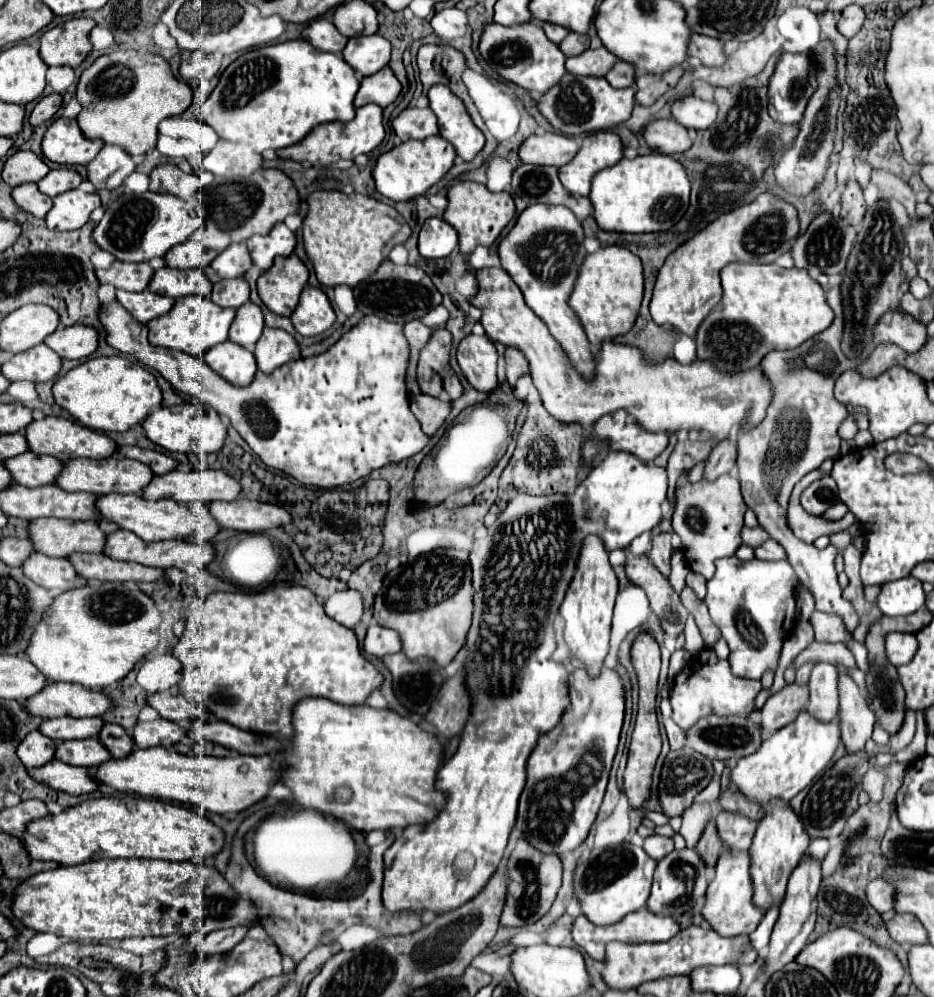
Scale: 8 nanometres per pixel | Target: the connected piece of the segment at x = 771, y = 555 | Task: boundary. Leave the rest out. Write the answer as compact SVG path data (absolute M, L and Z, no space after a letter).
M768 539L764 545L756 549L756 557L766 559L766 561L780 561L780 559L786 559L786 551L778 541Z

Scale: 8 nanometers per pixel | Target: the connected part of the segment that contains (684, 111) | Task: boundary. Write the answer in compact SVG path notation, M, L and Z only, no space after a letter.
M698 97L676 99L670 107L672 119L686 129L708 129L716 121L716 105L712 101L702 101Z

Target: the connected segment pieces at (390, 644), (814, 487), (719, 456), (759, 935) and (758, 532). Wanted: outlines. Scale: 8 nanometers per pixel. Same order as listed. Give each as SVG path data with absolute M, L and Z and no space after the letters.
M372 625L368 629L366 639L364 639L366 653L376 655L376 657L384 657L384 655L396 653L400 649L402 649L402 641L400 641L400 635L396 631L380 627L380 625Z
M824 477L816 483L812 483L802 493L802 507L812 515L822 515L826 509L836 505L840 501L838 497L838 485L832 477Z
M732 439L718 441L708 457L704 477L706 479L716 479L724 473L730 473L736 465L736 443Z
M770 909L770 911L764 915L764 919L760 921L760 925L756 927L756 931L748 935L748 939L750 939L748 943L750 943L750 947L752 947L756 953L766 951L768 941L770 941L770 933L772 933L772 927L774 927L776 919L778 919L778 909Z
M744 527L744 529L742 529L742 539L744 539L746 545L750 545L750 547L756 549L758 543L764 543L764 541L768 539L768 533L766 533L762 527L756 527L756 529Z

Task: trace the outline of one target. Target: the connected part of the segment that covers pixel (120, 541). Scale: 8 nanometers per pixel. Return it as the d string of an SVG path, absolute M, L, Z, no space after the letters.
M118 529L108 535L108 549L104 551L112 559L120 561L134 561L146 567L160 567L160 569L170 569L180 563L198 563L198 567L208 567L208 563L214 561L216 551L212 543L186 543L186 541L156 541L156 543L146 543L140 537L136 537L132 531Z

